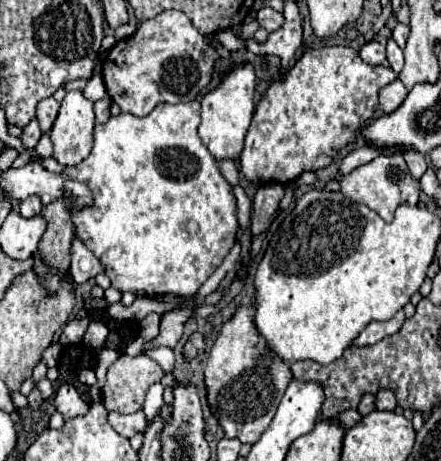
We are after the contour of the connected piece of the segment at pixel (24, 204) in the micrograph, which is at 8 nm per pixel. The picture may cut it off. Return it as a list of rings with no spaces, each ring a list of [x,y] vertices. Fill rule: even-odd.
[[[27,197],[25,201],[21,201],[21,215],[23,217],[35,217],[41,215],[43,203],[39,201],[39,197]]]

